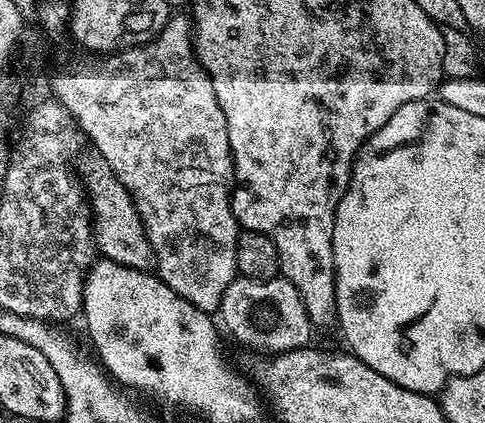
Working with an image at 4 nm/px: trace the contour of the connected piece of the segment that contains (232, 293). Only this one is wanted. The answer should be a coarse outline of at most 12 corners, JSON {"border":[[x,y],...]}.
{"border":[[239,275],[220,309],[254,354],[305,348],[312,325],[285,278]]}

